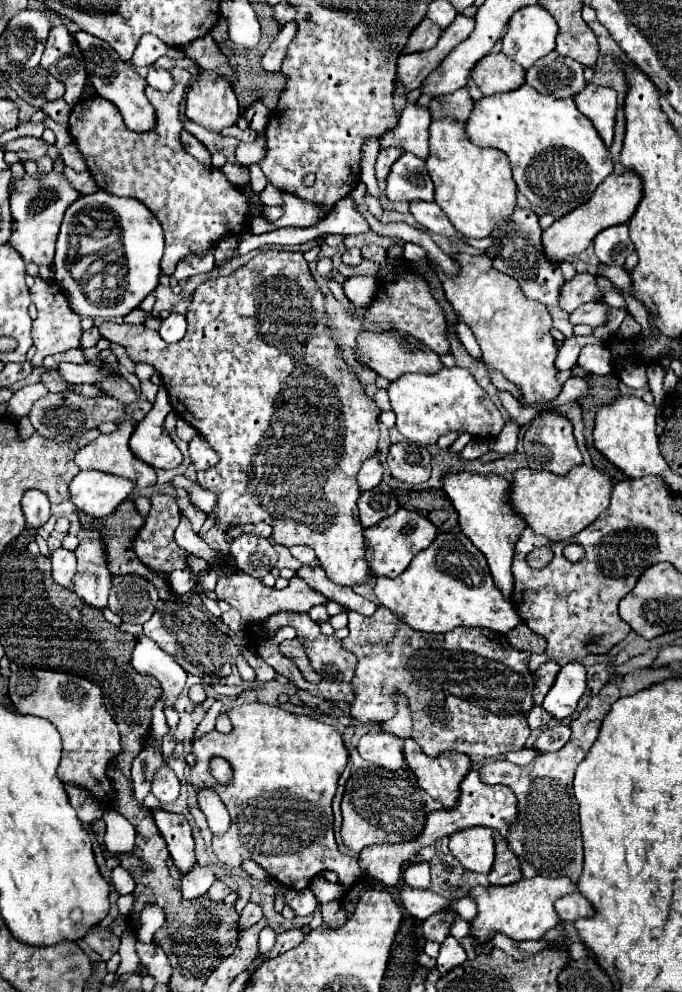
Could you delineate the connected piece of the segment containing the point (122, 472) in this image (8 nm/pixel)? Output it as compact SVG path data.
M133 419L121 421L117 431L113 431L109 435L101 435L93 443L89 443L87 447L79 449L77 455L75 455L75 463L79 465L79 469L99 469L103 473L113 473L113 475L131 479L131 481L135 481L135 491L141 491L141 489L147 489L147 487L155 485L155 479L157 479L155 469L149 467L147 463L143 463L141 459L137 459L129 449L129 437L131 437L133 429L135 429Z

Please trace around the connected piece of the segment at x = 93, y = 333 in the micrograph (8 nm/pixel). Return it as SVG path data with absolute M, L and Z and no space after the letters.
M93 327L93 329L89 329L89 331L83 331L83 335L81 335L81 347L83 347L83 349L95 347L99 339L101 339L101 335L99 335L97 327Z

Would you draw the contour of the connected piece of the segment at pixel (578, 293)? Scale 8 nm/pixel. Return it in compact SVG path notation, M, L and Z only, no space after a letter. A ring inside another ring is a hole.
M577 273L571 281L565 281L561 285L561 299L559 307L567 313L575 311L579 305L589 301L601 301L603 293L597 287L597 279L591 273Z

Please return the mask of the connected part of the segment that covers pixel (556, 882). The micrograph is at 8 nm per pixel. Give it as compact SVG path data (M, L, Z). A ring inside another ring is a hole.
M535 877L535 879L521 879L505 887L475 887L467 893L477 903L477 915L469 923L471 937L477 941L477 945L483 945L489 939L493 939L495 933L503 933L515 941L541 939L545 931L559 925L559 917L553 907L555 899L575 889L577 885L571 883L571 879L567 877Z

